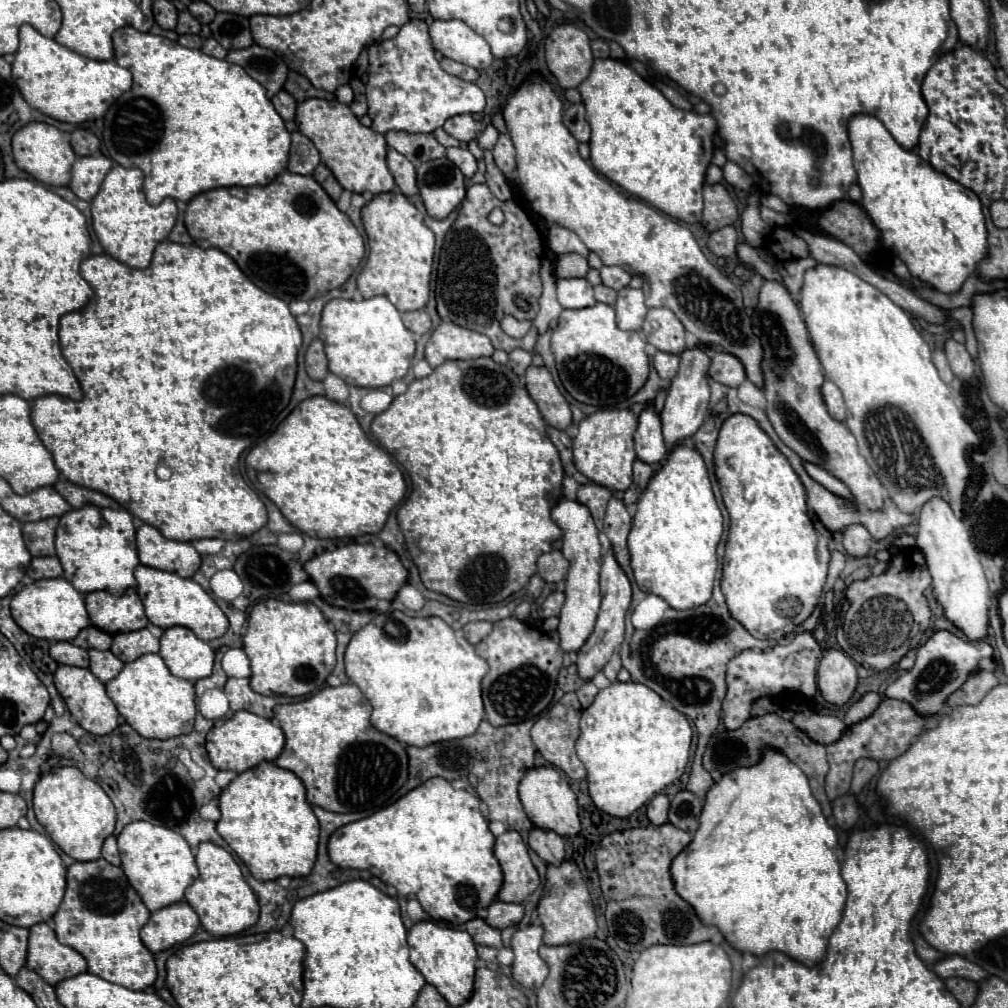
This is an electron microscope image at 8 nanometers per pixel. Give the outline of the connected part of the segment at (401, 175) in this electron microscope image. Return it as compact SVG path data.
M393 148L387 150L387 168L391 170L397 186L405 196L417 194L417 180L415 180L415 166Z

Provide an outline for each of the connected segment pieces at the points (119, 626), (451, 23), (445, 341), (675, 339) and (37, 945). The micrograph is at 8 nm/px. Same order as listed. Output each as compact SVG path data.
M127 588L121 596L109 592L89 592L85 596L85 606L91 624L109 634L133 632L149 624L135 588Z
M435 20L429 26L429 38L445 58L475 70L485 70L493 62L487 40L461 20Z
M441 322L425 346L425 360L431 368L437 368L445 360L471 360L491 354L493 344L487 336L461 328L453 322Z
M651 308L647 312L643 336L661 352L681 354L685 350L685 328L669 308Z
M39 922L29 928L27 968L39 972L47 984L55 986L59 980L85 972L87 962L73 948L57 942L51 924Z

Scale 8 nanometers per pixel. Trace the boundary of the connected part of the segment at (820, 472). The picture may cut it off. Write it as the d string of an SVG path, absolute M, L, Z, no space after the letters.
M803 462L803 466L805 466L807 474L809 474L815 482L819 482L819 484L821 484L821 486L825 486L827 490L831 490L835 496L845 498L845 500L851 500L851 498L853 498L853 496L851 496L851 492L849 492L849 488L847 488L839 478L835 478L833 474L829 474L827 470L823 470L821 466L811 464L811 462Z

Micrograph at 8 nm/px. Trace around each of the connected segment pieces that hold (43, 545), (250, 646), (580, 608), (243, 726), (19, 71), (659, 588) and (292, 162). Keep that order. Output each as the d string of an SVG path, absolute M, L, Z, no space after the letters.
M59 518L23 524L23 538L31 556L55 556L55 528Z
M263 600L257 602L249 614L249 626L243 636L243 650L251 660L251 688L263 696L285 694L285 696L305 696L323 688L325 678L335 668L335 632L321 614L321 610L311 602L283 602L283 600Z
M561 496L557 504L551 508L551 518L555 524L563 530L563 556L569 560L569 572L565 580L565 604L559 614L559 638L561 638L561 650L563 652L577 652L589 634L593 632L599 604L601 604L601 594L599 594L599 570L601 570L601 544L597 538L597 528L595 522L589 514L589 508L577 500L567 500Z
M235 712L231 718L223 720L223 724L213 726L207 734L207 754L211 764L217 770L231 770L231 772L245 772L247 768L257 766L263 760L275 760L285 746L283 730L261 716L255 716L253 712Z
M23 24L19 32L19 50L13 60L13 80L35 110L69 124L81 124L95 120L107 112L107 108L131 88L131 72L117 62L91 60L77 52L57 44L53 38L41 36L33 26Z
M675 446L661 468L653 474L649 486L637 504L637 514L633 518L633 528L627 538L631 568L635 574L635 582L643 592L651 592L661 596L675 610L689 610L703 606L711 598L715 572L717 572L717 544L723 534L723 516L715 502L711 482L707 476L707 468L699 452L691 446Z
M301 132L291 134L291 152L289 152L289 164L287 170L295 174L313 174L313 170L319 164L319 152L307 136Z

